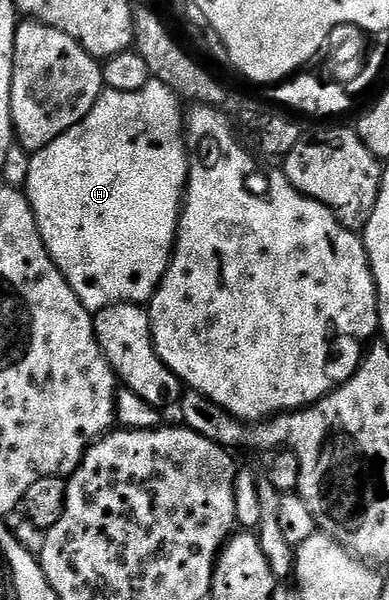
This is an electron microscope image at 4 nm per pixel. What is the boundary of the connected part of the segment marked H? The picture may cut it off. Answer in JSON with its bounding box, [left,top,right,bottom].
[24,81,192,313]

